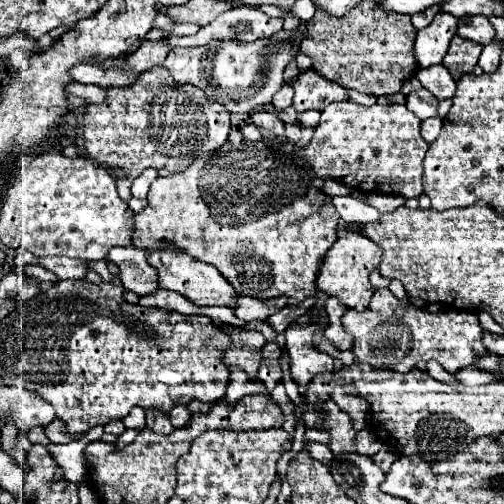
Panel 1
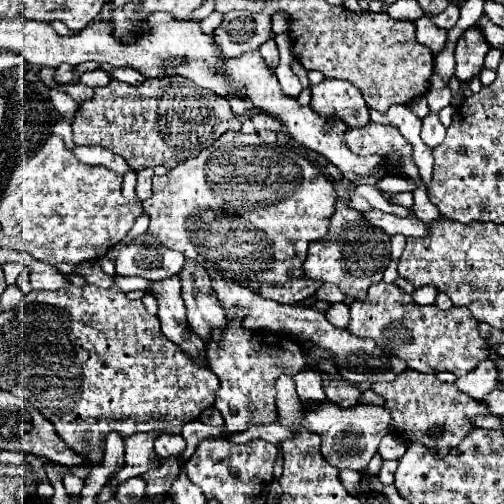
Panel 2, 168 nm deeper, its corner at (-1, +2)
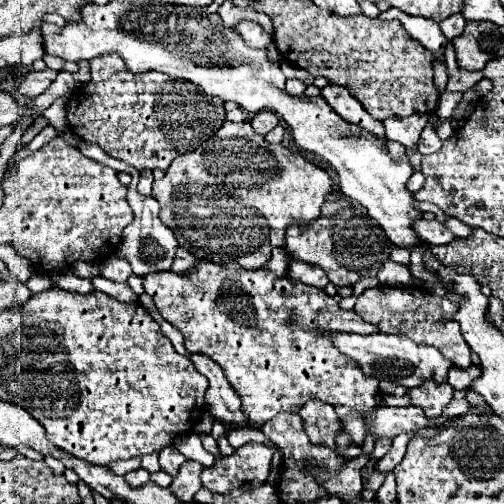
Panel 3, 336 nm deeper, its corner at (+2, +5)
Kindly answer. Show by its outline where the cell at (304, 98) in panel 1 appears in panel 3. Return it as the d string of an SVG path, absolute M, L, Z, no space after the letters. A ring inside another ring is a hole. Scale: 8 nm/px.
M329 84L327 88L321 90L321 96L329 102L329 106L341 114L343 120L351 122L351 124L357 124L365 130L371 130L375 136L381 136L383 138L383 122L381 120L375 120L353 96L349 96L349 90L347 88L339 88L339 86L333 86Z

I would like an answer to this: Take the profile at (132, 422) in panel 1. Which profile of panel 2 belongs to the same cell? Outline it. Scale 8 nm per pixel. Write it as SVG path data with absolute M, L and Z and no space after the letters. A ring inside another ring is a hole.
M134 433L128 435L126 445L126 465L132 465L134 477L146 473L150 467L156 465L156 455L152 451L152 435L154 433Z

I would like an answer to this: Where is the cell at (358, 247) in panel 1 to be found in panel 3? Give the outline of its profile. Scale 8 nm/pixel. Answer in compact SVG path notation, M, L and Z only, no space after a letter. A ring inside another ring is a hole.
M341 198L327 200L321 208L321 214L323 216L311 224L291 224L287 228L285 248L289 250L291 258L325 268L327 278L339 288L355 284L361 278L377 276L379 268L391 254L391 244L383 228L373 218L369 218L365 208L349 198Z

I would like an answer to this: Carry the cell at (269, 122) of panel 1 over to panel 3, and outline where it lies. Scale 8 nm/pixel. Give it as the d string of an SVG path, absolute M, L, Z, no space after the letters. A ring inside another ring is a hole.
M259 112L257 116L251 118L251 126L255 128L257 134L265 136L269 130L273 130L279 124L279 116L273 112Z

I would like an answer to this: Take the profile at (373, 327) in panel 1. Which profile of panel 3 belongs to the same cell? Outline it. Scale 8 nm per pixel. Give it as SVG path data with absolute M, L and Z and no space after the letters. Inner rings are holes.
M377 286L365 290L355 304L355 312L369 324L379 326L383 334L401 334L417 344L435 346L445 358L453 360L457 368L469 368L471 366L471 350L465 344L459 324L453 320L453 312L457 312L457 304L449 302L447 298L441 300L439 296L433 296L431 292L413 292L413 288L389 288L389 286Z

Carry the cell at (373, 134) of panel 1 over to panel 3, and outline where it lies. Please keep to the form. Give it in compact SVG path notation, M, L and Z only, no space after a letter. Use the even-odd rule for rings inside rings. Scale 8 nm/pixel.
M447 218L445 226L447 226L447 228L449 228L457 238L469 238L469 234L473 232L473 228L471 228L471 226L461 224L457 218Z

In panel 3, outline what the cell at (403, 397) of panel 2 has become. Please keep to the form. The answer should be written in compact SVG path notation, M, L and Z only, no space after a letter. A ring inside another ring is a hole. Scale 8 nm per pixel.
M421 384L421 388L413 388L407 398L413 406L425 408L427 416L439 416L439 412L443 412L443 408L451 402L453 392L451 384Z

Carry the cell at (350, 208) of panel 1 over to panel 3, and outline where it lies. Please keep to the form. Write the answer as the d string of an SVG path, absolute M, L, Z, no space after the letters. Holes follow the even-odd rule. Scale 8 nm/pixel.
M419 220L415 224L417 234L427 242L427 244L449 244L455 240L455 234L451 230L447 230L439 220Z

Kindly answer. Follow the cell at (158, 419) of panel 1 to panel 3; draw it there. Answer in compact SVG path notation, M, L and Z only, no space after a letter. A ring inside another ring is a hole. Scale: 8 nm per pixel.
M173 444L169 448L165 448L165 452L159 452L159 464L171 478L175 478L175 474L179 472L183 462L185 462L185 456L181 456L181 452L177 452L177 448L173 448Z

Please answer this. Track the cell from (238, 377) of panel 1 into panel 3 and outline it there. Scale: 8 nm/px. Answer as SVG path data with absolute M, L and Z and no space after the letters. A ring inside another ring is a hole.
M273 248L273 256L271 256L271 260L265 264L267 268L259 268L259 270L243 268L243 266L239 266L237 262L215 264L215 262L209 262L209 260L199 260L195 266L191 266L191 268L187 270L187 274L175 274L175 272L171 272L171 270L153 272L151 276L145 276L145 278L143 278L143 280L145 280L143 286L145 286L145 292L147 292L149 296L155 298L155 306L157 306L157 310L161 312L161 316L163 316L167 322L171 322L175 328L181 330L181 334L183 334L183 338L185 338L183 344L185 344L187 352L189 352L189 354L199 354L199 352L201 352L201 354L209 356L215 364L221 366L221 370L225 372L225 378L227 378L229 384L235 388L235 392L241 396L241 400L243 400L243 406L241 406L241 408L245 408L245 414L249 416L251 426L259 428L259 426L263 426L267 420L271 420L273 416L277 416L279 412L299 412L307 400L321 400L321 402L327 402L327 404L331 404L331 406L335 408L335 412L337 412L337 416L339 416L339 420L341 420L345 432L349 434L351 442L353 442L355 446L363 446L365 432L367 432L365 416L371 414L371 412L377 408L375 398L377 398L377 394L379 394L379 380L373 378L373 376L365 376L355 360L351 360L349 356L341 354L341 352L335 348L335 344L331 342L329 334L333 334L333 332L377 334L379 330L377 330L373 324L367 324L359 314L355 314L355 310L343 310L343 308L337 304L335 298L327 296L325 290L319 290L319 288L313 288L313 286L307 286L307 284L301 284L301 282L293 282L293 280L287 276L289 262L291 262L291 256L289 256L289 252L287 252L285 248Z

